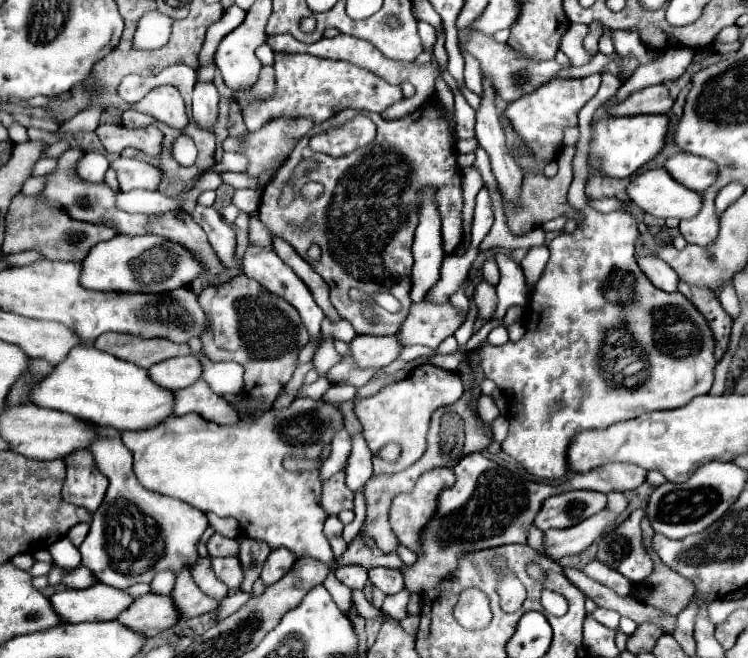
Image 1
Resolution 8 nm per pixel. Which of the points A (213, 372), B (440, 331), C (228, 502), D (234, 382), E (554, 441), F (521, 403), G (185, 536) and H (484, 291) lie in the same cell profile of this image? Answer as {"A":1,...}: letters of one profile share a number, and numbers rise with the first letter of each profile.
{"A":1,"B":2,"C":3,"D":1,"E":4,"F":4,"G":5,"H":6}

